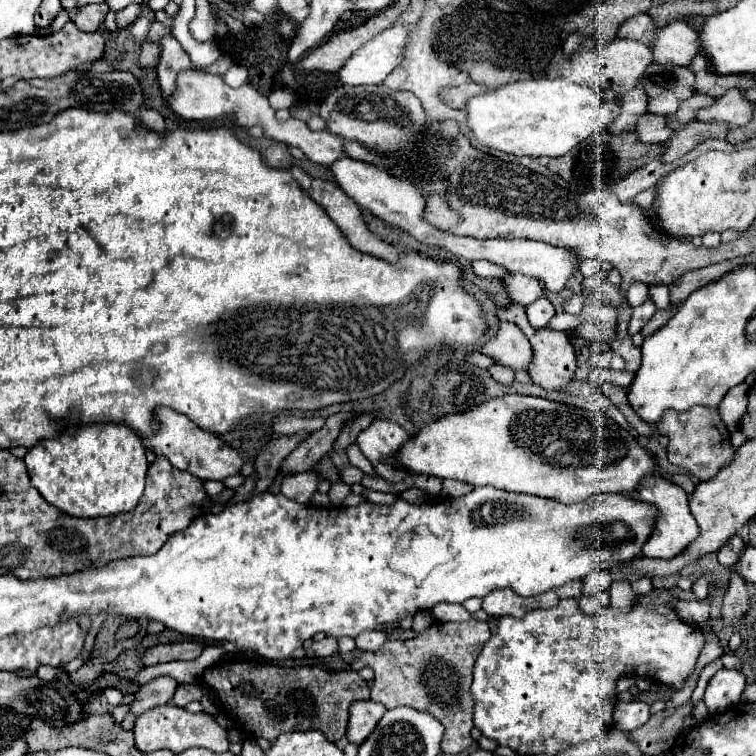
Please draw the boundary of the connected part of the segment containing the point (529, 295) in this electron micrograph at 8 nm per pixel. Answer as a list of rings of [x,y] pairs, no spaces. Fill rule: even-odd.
[[[514,275],[514,277],[508,277],[504,281],[504,285],[508,287],[508,295],[512,297],[512,301],[522,303],[524,307],[530,305],[532,301],[536,301],[538,297],[542,297],[542,287],[540,287],[538,279],[534,279],[534,277]]]

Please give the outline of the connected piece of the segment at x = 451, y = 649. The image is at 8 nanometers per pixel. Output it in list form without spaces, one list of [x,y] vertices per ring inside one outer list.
[[[470,619],[470,621],[464,621],[464,623],[442,623],[442,621],[436,621],[428,629],[420,631],[414,639],[408,639],[408,641],[386,641],[374,653],[372,651],[354,649],[354,651],[358,651],[358,655],[350,663],[350,667],[354,671],[362,669],[364,665],[374,669],[376,681],[374,681],[374,687],[372,687],[372,699],[382,703],[384,707],[394,709],[394,707],[406,705],[406,707],[412,707],[416,711],[424,711],[424,713],[434,715],[446,727],[444,739],[442,739],[442,753],[456,755],[456,753],[462,753],[464,749],[468,749],[472,745],[470,731],[474,727],[474,723],[472,723],[474,699],[472,699],[472,693],[470,693],[470,679],[472,679],[472,667],[474,667],[474,661],[478,657],[478,651],[482,649],[482,645],[486,643],[488,637],[490,637],[490,629],[488,629],[486,621],[476,621],[476,619]]]

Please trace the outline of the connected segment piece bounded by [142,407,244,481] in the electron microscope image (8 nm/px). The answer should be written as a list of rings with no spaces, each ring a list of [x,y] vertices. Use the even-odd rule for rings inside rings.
[[[166,407],[158,411],[158,421],[162,423],[162,431],[158,431],[158,435],[152,435],[152,439],[142,439],[142,443],[146,447],[152,447],[156,455],[166,455],[170,463],[174,463],[174,467],[190,471],[194,477],[202,481],[208,481],[208,479],[222,481],[230,475],[240,473],[244,459],[234,447],[224,443],[218,435],[210,435],[208,431],[202,431],[186,415],[180,415],[176,411],[166,411]]]

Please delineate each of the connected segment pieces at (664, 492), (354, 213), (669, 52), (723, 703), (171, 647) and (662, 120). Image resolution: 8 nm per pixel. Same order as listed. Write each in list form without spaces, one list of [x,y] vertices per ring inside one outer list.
[[[654,477],[654,479],[646,479],[646,483],[642,483],[642,487],[638,487],[634,497],[640,501],[646,501],[646,503],[654,503],[662,511],[662,515],[658,517],[658,527],[654,527],[654,535],[650,535],[646,547],[642,547],[644,557],[674,559],[676,555],[684,553],[690,543],[694,543],[698,539],[700,527],[690,513],[688,497],[682,487],[666,481],[664,477]]]
[[[314,179],[310,195],[314,201],[318,201],[318,205],[324,207],[328,217],[340,227],[340,231],[346,235],[354,249],[396,263],[398,247],[388,245],[386,241],[378,239],[374,233],[368,231],[358,205],[340,187],[322,179]]]
[[[674,21],[656,33],[656,41],[652,45],[654,61],[660,65],[690,65],[692,57],[698,55],[698,33],[684,21]]]
[[[720,669],[708,683],[704,693],[704,703],[708,707],[710,715],[716,715],[718,711],[724,713],[730,707],[740,703],[742,691],[744,691],[744,675],[736,669]]]
[[[168,643],[168,645],[156,645],[152,649],[148,649],[142,657],[144,667],[148,665],[156,665],[156,663],[164,663],[164,661],[176,661],[176,659],[194,659],[198,657],[198,651],[202,651],[204,645],[202,643]]]
[[[642,115],[634,127],[634,133],[642,143],[664,143],[672,131],[666,127],[666,117],[660,115]]]

